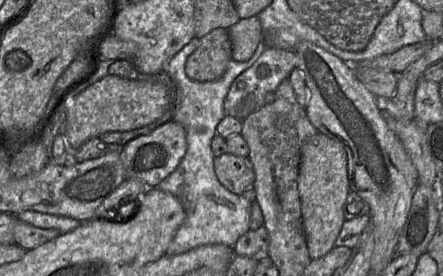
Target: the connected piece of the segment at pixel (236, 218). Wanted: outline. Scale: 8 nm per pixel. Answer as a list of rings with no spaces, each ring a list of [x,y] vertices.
[[[196,36],[177,52],[167,63],[164,73],[172,81],[174,86],[174,96],[171,104],[173,113],[172,120],[181,124],[186,131],[187,151],[177,168],[156,187],[162,191],[169,192],[179,199],[185,212],[186,219],[176,231],[166,254],[177,255],[188,252],[198,246],[207,244],[225,244],[234,247],[237,240],[250,229],[250,214],[252,203],[247,201],[242,195],[237,195],[227,190],[218,180],[214,170],[214,158],[211,150],[211,141],[217,134],[218,123],[226,115],[224,111],[224,100],[232,82],[246,69],[248,69],[262,54],[267,47],[262,39],[252,57],[244,62],[230,60],[225,73],[215,81],[198,82],[190,79],[185,72],[187,58],[197,49],[200,39]]]

